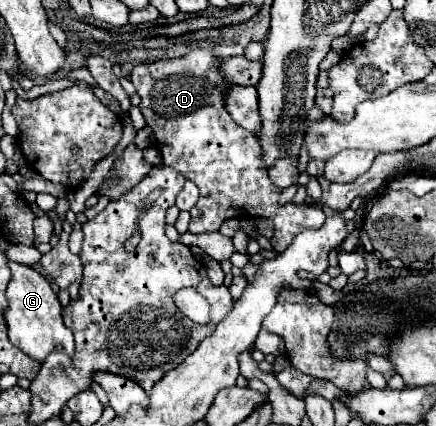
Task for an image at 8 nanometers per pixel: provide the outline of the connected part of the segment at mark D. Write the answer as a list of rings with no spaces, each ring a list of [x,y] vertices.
[[[196,48],[176,60],[138,64],[132,70],[132,84],[142,98],[138,108],[146,126],[154,132],[162,162],[192,180],[200,190],[200,200],[190,210],[192,234],[216,232],[228,218],[268,218],[274,222],[272,248],[284,252],[306,224],[308,228],[320,228],[326,216],[312,204],[278,204],[282,190],[270,182],[262,168],[262,148],[256,136],[234,124],[222,106],[222,96],[226,96],[230,84],[218,72],[220,62],[208,48]]]

